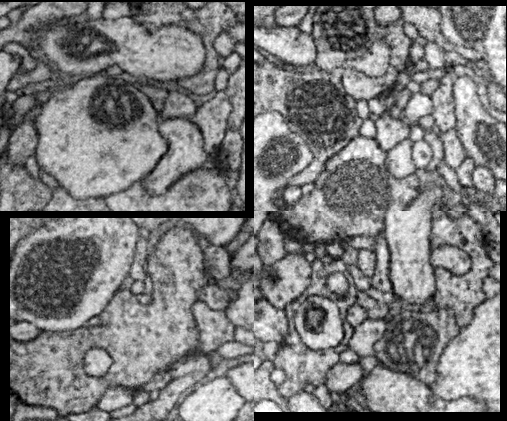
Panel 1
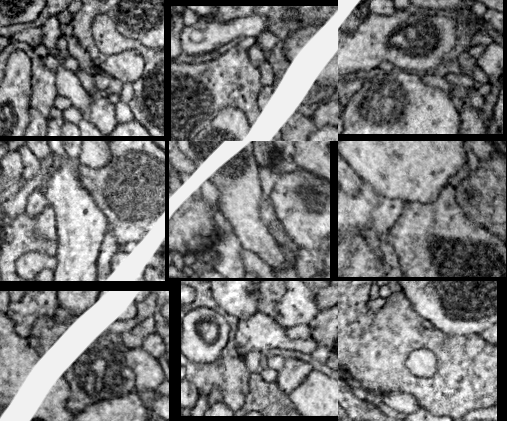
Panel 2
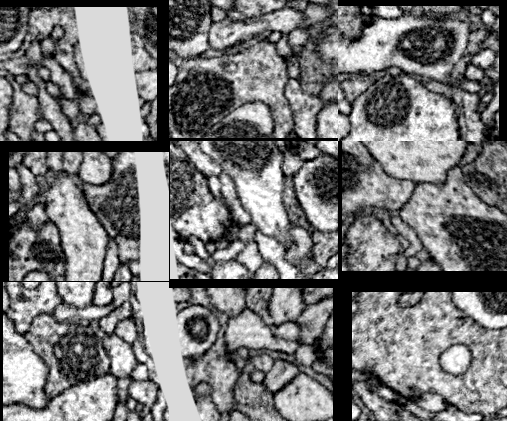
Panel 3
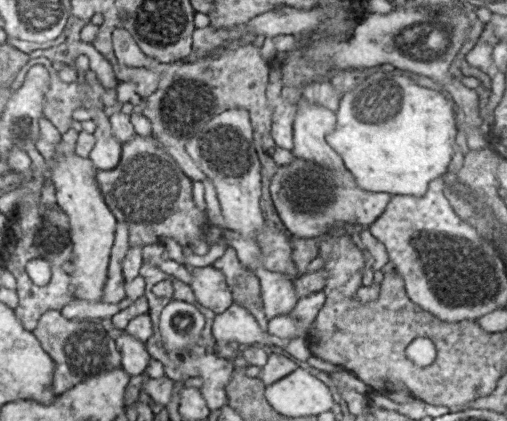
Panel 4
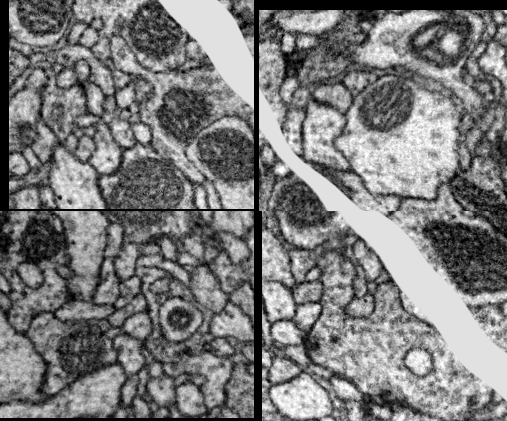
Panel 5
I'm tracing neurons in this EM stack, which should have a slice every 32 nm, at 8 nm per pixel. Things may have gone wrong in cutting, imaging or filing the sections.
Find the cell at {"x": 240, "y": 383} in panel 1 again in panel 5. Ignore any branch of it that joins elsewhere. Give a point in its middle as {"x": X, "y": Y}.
{"x": 283, "y": 369}

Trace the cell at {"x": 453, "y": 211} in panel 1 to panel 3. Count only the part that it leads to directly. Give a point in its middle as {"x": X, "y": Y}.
{"x": 38, "y": 218}

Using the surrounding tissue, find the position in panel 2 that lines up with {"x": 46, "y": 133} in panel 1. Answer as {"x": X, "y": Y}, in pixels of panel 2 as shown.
{"x": 452, "y": 129}

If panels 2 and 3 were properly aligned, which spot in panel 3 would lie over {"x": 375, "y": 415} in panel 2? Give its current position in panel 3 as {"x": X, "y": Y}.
{"x": 404, "y": 416}

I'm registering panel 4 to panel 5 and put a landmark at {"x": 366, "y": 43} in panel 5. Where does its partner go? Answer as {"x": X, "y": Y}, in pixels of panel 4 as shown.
{"x": 352, "y": 42}

